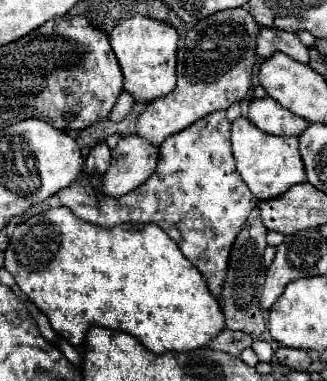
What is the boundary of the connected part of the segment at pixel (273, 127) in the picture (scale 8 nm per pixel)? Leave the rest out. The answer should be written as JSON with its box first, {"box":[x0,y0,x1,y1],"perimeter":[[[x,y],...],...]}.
{"box":[248,96,310,136],"perimeter":[[[270,96],[254,100],[250,104],[248,118],[260,130],[276,136],[300,136],[310,126],[310,122],[302,120],[300,116],[296,116],[294,112],[290,112]]]}

